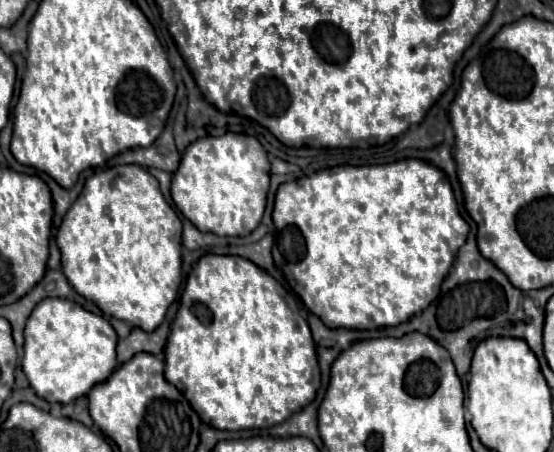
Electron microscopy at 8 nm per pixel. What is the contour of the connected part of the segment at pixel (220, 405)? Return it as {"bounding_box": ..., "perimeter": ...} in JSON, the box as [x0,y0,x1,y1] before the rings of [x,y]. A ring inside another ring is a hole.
{"bounding_box":[165,255,321,431],"perimeter":[[[205,255],[181,295],[181,309],[165,347],[165,379],[189,399],[207,425],[239,431],[279,425],[309,405],[321,387],[321,369],[307,321],[299,315],[295,299],[273,277],[241,257]]]}

